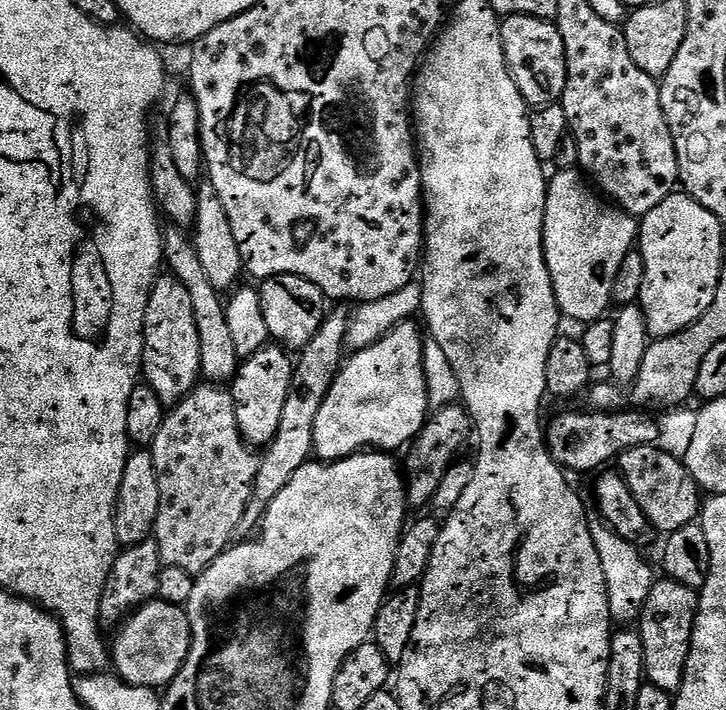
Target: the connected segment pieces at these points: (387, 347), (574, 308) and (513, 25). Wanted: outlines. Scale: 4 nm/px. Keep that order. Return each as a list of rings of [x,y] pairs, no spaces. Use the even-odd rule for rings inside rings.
[[[405,322],[399,324],[397,328],[391,328],[383,338],[374,341],[369,348],[353,351],[352,357],[349,355],[343,361],[322,402],[322,410],[318,410],[318,418],[314,418],[312,451],[321,461],[344,460],[347,456],[365,450],[383,450],[392,454],[397,451],[395,448],[403,449],[411,445],[416,435],[424,429],[424,421],[430,415],[428,383],[424,377],[426,336],[421,325],[417,324]]]
[[[576,168],[558,172],[557,176],[548,182],[546,206],[544,207],[544,261],[550,272],[561,317],[568,319],[569,316],[570,319],[577,320],[580,326],[587,326],[607,313],[604,311],[612,304],[614,274],[618,274],[618,266],[622,266],[622,258],[626,258],[626,254],[633,251],[637,240],[637,217],[605,203],[589,187],[585,177]]]
[[[505,16],[500,26],[504,61],[525,104],[533,109],[559,101],[566,90],[566,50],[563,31],[553,21],[533,16]]]

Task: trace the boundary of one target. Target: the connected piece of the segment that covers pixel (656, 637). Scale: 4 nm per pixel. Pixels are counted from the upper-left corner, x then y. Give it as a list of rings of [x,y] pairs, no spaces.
[[[667,578],[657,579],[653,583],[650,598],[646,598],[646,606],[638,621],[647,683],[659,686],[662,690],[673,694],[679,691],[681,682],[684,680],[685,662],[689,658],[697,607],[697,589],[682,586],[682,582],[674,582]]]

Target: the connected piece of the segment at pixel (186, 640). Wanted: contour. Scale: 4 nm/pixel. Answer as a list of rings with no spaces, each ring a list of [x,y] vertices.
[[[159,598],[136,609],[119,625],[116,634],[116,645],[110,648],[115,675],[128,684],[143,688],[160,690],[171,684],[178,670],[182,670],[192,645],[187,611],[179,604],[166,604]]]

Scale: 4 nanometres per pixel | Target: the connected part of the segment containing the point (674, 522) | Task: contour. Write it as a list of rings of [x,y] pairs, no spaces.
[[[651,444],[638,446],[618,457],[618,471],[624,477],[626,486],[630,486],[634,502],[642,506],[642,514],[657,533],[682,530],[682,526],[690,526],[699,521],[702,489],[688,473],[688,468],[679,455],[671,456],[670,453],[663,452],[660,446]]]

